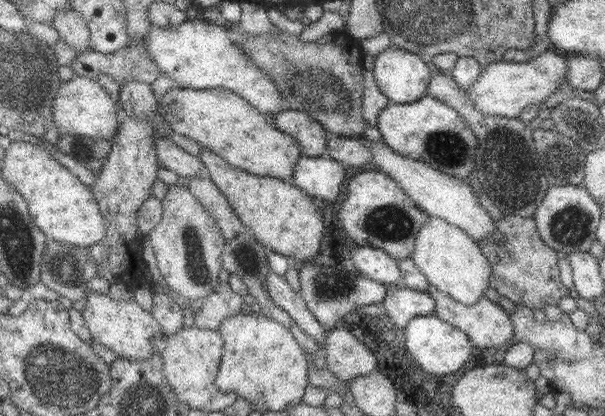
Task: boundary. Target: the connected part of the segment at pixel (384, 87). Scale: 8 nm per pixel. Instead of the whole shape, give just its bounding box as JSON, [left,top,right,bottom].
[373,45,433,103]

